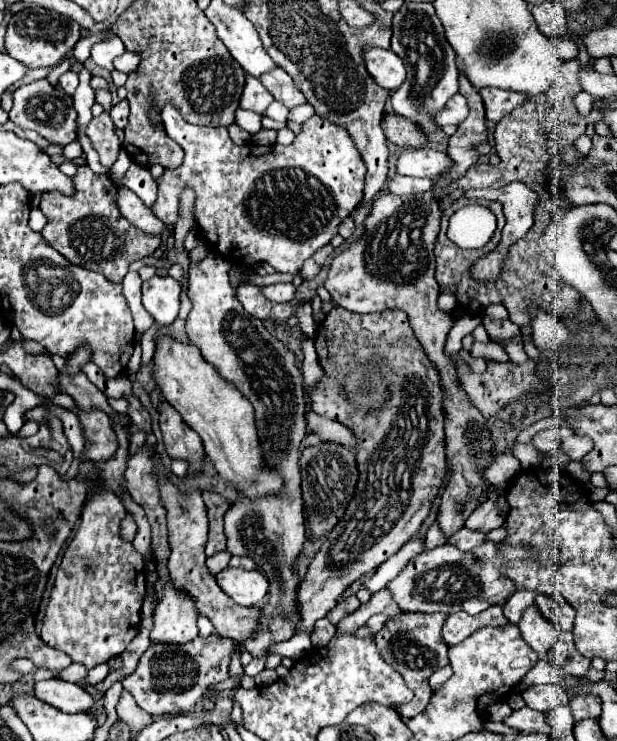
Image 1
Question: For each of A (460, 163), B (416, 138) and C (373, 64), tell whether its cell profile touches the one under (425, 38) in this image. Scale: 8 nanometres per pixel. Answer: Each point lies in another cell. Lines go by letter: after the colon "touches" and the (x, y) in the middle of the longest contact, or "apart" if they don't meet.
A: touches (457, 81)
B: touches (414, 122)
C: touches (405, 69)

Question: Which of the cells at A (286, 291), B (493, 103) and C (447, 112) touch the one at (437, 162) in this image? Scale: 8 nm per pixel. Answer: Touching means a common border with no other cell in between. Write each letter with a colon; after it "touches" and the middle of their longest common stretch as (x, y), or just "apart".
A: apart
B: apart
C: apart

